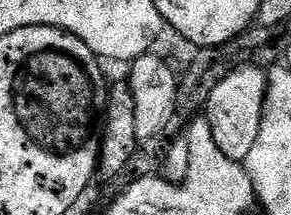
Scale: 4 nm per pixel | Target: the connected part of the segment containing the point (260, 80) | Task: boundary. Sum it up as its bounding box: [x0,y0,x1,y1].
[205,65,269,161]

